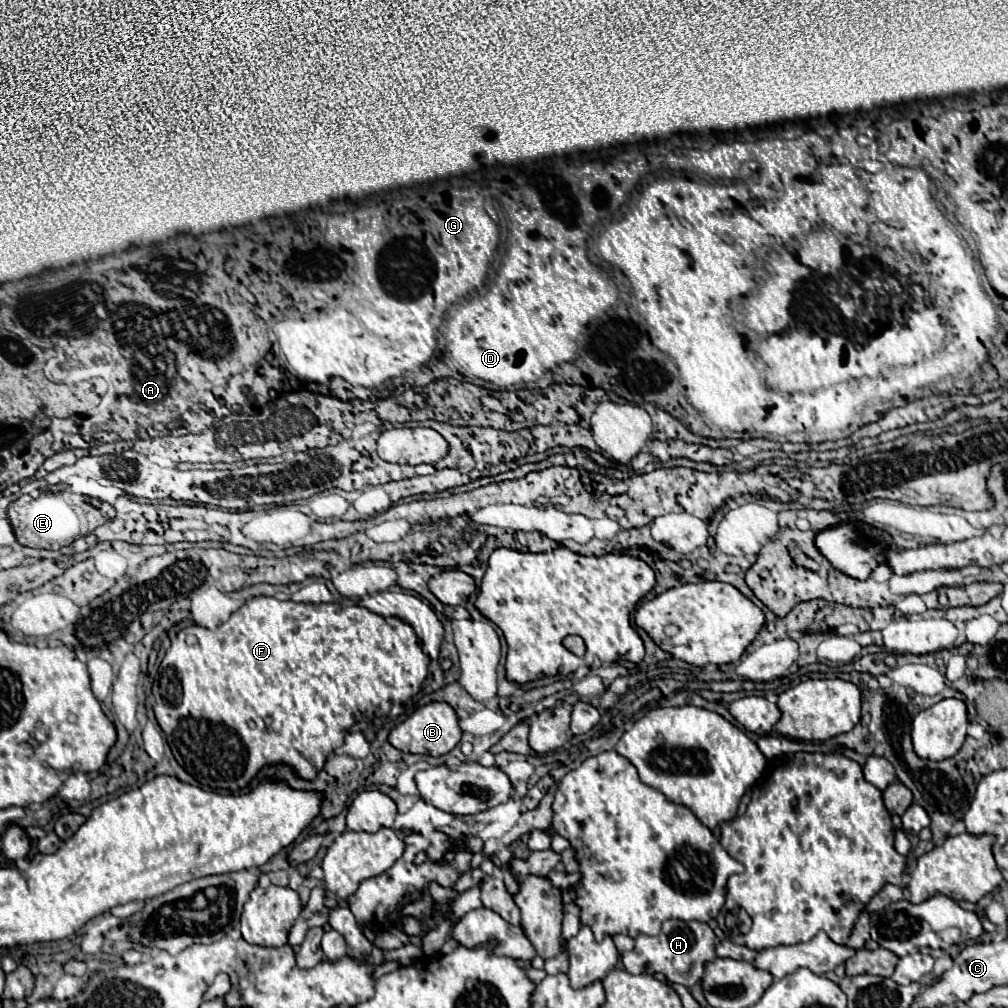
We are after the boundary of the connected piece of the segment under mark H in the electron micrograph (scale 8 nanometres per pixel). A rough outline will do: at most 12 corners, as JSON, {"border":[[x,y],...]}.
{"border":[[701,921],[663,923],[623,953],[629,973],[661,971],[691,987],[715,959],[715,933]]}

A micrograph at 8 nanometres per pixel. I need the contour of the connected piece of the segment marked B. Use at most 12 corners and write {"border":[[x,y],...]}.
{"border":[[429,703],[389,733],[403,753],[445,755],[461,739],[447,703]]}

